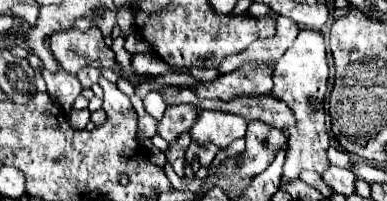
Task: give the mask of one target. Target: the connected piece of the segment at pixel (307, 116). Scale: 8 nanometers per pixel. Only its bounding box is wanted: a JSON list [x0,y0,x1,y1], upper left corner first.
[272,28,330,184]

